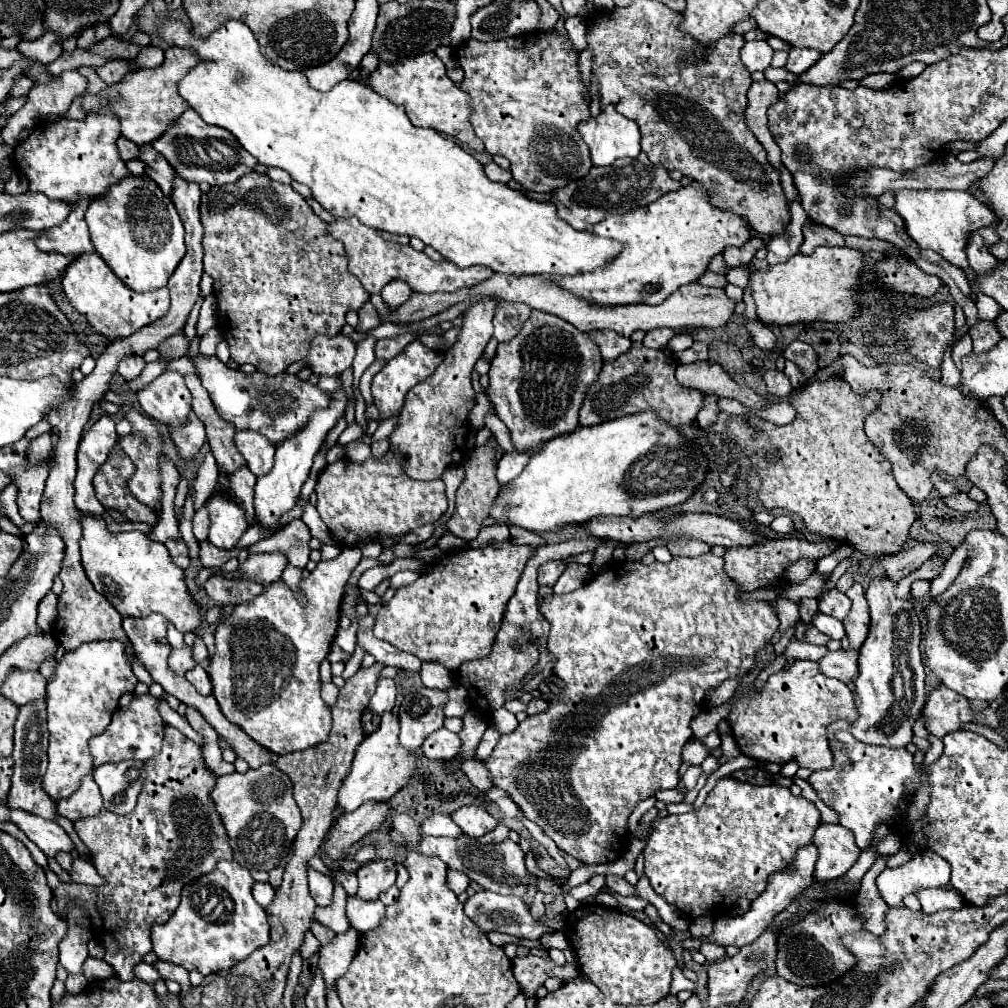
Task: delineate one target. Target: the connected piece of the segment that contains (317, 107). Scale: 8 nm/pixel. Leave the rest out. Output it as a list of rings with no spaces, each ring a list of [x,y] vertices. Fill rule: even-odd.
[[[166,17],[166,21],[162,21],[158,27],[156,27],[156,35],[166,41],[170,47],[184,47],[184,49],[190,49],[194,51],[194,55],[202,61],[198,61],[196,67],[192,67],[188,71],[188,75],[178,83],[178,95],[182,95],[182,99],[188,101],[188,105],[200,113],[200,117],[210,123],[210,125],[216,125],[216,127],[222,127],[226,131],[230,131],[238,141],[240,145],[254,157],[258,159],[258,163],[266,165],[266,167],[278,167],[278,169],[284,169],[286,173],[290,173],[290,177],[298,183],[304,183],[310,187],[312,195],[316,197],[316,201],[328,211],[332,213],[334,217],[358,217],[364,225],[368,227],[374,227],[374,229],[380,229],[380,231],[388,231],[388,233],[402,233],[402,235],[408,235],[408,237],[418,237],[422,239],[426,245],[434,247],[438,253],[442,253],[448,261],[456,263],[458,267],[472,267],[472,265],[486,265],[498,273],[516,273],[516,275],[574,275],[574,273],[586,273],[586,271],[594,271],[594,269],[600,269],[602,265],[606,265],[610,259],[614,259],[614,255],[622,249],[622,245],[618,241],[612,241],[612,239],[604,239],[604,237],[598,237],[590,231],[576,231],[572,229],[568,223],[562,223],[558,217],[556,217],[556,207],[552,203],[538,203],[538,201],[532,201],[528,197],[524,197],[520,191],[514,191],[510,189],[508,185],[504,183],[494,183],[490,179],[486,179],[484,171],[482,171],[482,163],[478,159],[474,159],[470,153],[466,153],[460,145],[456,145],[452,139],[446,139],[442,137],[438,131],[434,129],[422,129],[422,127],[414,127],[410,123],[410,119],[406,117],[406,113],[402,111],[402,107],[390,103],[386,97],[378,95],[376,91],[372,91],[368,85],[364,85],[362,81],[356,81],[356,79],[344,79],[340,83],[336,83],[328,93],[322,93],[322,91],[316,91],[314,87],[310,87],[306,75],[302,71],[286,71],[282,67],[278,67],[276,63],[272,63],[270,59],[266,59],[262,53],[260,53],[260,47],[258,47],[258,41],[254,39],[252,31],[248,29],[248,25],[236,21],[236,19],[230,19],[226,21],[222,27],[218,27],[216,31],[212,31],[208,37],[196,37],[192,27],[186,25],[184,21],[180,19],[172,19],[172,17]]]

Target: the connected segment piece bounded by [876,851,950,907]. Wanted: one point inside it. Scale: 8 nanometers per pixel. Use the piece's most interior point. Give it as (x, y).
(926, 869)

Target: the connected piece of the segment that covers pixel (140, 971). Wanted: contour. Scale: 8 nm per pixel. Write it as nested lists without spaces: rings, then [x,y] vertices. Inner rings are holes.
[[[138,963],[134,971],[136,971],[134,975],[136,975],[138,979],[142,979],[144,983],[148,983],[150,987],[154,987],[154,983],[156,983],[158,979],[162,979],[162,977],[158,975],[156,967],[154,967],[154,965],[148,965],[148,963]]]

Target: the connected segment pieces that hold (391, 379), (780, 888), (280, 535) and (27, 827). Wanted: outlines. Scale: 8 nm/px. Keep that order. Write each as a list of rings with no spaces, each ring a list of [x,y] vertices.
[[[412,341],[404,347],[404,351],[400,351],[394,359],[390,359],[384,369],[372,379],[372,395],[374,395],[374,405],[382,411],[380,419],[386,419],[394,413],[398,413],[402,409],[402,403],[406,399],[406,393],[418,385],[420,381],[424,381],[430,373],[434,373],[434,369],[442,363],[442,353],[436,349],[428,349],[426,345],[422,345],[420,341]]]
[[[808,843],[804,847],[800,847],[790,863],[790,869],[784,867],[776,873],[772,873],[768,877],[768,887],[766,891],[752,901],[752,907],[748,909],[746,915],[738,915],[738,917],[720,917],[714,921],[714,931],[712,935],[706,937],[708,943],[714,943],[714,945],[720,945],[720,947],[728,947],[728,945],[734,945],[734,947],[744,947],[748,943],[752,943],[754,939],[758,939],[758,935],[762,931],[766,931],[766,927],[770,925],[770,921],[774,919],[776,913],[784,911],[788,907],[788,903],[792,899],[796,899],[798,893],[802,893],[810,883],[812,883],[812,875],[814,875],[814,867],[816,867],[816,861],[818,861],[818,849],[814,843]]]
[[[294,519],[290,521],[286,527],[282,527],[282,531],[274,533],[268,539],[262,539],[254,545],[248,547],[250,553],[284,553],[286,559],[290,561],[290,565],[304,569],[308,563],[308,555],[310,555],[310,529],[300,521]]]
[[[10,809],[10,821],[18,825],[26,833],[26,837],[46,853],[46,857],[54,857],[58,851],[74,849],[72,839],[54,821],[48,821],[28,811],[16,811],[16,809]]]

